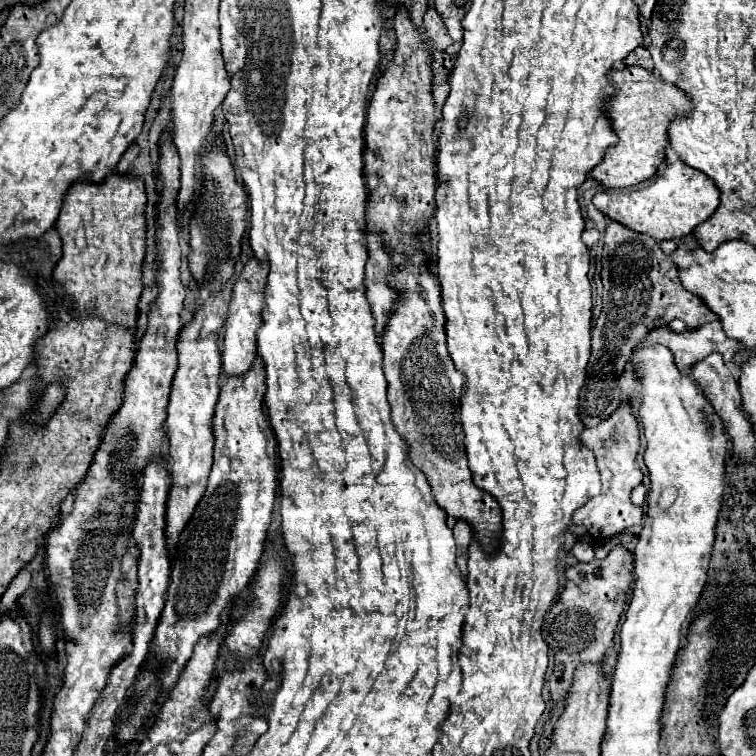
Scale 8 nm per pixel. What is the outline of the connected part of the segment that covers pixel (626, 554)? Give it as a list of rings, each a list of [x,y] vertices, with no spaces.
[[[615,545],[607,559],[577,563],[565,571],[565,587],[545,617],[543,639],[555,655],[549,687],[553,699],[565,699],[573,683],[577,663],[601,661],[613,645],[615,627],[627,603],[627,591],[633,583],[633,551],[625,545]]]

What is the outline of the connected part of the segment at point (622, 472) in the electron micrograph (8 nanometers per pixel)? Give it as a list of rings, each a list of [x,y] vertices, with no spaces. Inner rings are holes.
[[[621,405],[609,419],[601,421],[597,427],[585,429],[579,439],[595,455],[601,473],[601,493],[575,511],[567,531],[571,531],[577,541],[595,545],[611,535],[621,533],[627,527],[641,525],[643,519],[643,509],[631,503],[631,491],[643,481],[643,473],[635,465],[635,457],[639,451],[639,427],[631,405]]]

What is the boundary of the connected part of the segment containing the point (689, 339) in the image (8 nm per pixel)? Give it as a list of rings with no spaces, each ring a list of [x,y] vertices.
[[[719,321],[705,323],[695,331],[683,331],[675,333],[671,327],[655,327],[649,331],[649,335],[643,341],[645,347],[651,345],[665,345],[673,353],[673,361],[681,375],[689,375],[693,365],[699,363],[699,359],[705,359],[705,355],[719,353],[725,361],[731,361],[737,353],[737,341],[729,339]]]

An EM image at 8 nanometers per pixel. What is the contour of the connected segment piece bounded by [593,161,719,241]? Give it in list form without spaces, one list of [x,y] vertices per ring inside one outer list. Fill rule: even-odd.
[[[675,161],[647,189],[639,189],[635,193],[601,191],[593,197],[593,203],[603,215],[621,223],[623,227],[637,233],[645,233],[657,241],[665,241],[665,239],[681,239],[693,233],[693,229],[699,223],[707,221],[719,205],[719,189],[705,173],[691,169],[683,161]]]

